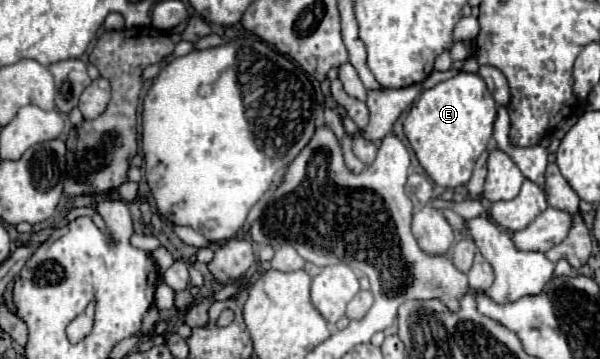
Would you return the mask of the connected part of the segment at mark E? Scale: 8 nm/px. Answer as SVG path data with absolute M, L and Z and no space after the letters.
M460 71L448 81L426 89L404 121L404 135L410 141L420 165L440 187L460 187L472 177L476 159L492 141L492 127L498 105L480 75Z

